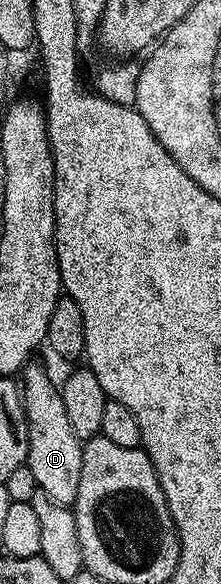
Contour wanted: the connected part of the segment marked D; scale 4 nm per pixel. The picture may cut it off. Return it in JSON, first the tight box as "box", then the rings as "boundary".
{"box":[21,363,83,508],"boundary":[[[28,363],[21,372],[23,408],[29,433],[25,466],[33,473],[39,490],[49,493],[49,497],[53,497],[53,501],[59,505],[74,508],[77,488],[81,486],[83,443],[69,421],[69,413],[65,411],[62,390],[51,380],[50,373],[45,368],[38,367],[37,363]]]}

